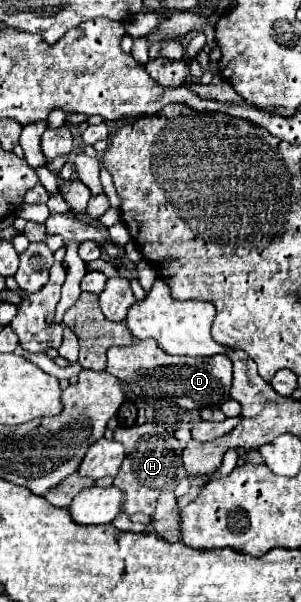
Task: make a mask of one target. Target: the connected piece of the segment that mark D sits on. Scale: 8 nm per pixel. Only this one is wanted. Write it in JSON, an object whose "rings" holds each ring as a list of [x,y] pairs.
{"rings":[[[133,340],[129,346],[109,348],[105,372],[121,380],[121,388],[133,404],[153,404],[159,398],[173,398],[185,410],[219,408],[225,400],[229,400],[233,378],[231,360],[227,356],[213,356],[211,360],[169,356],[155,340]]]}

